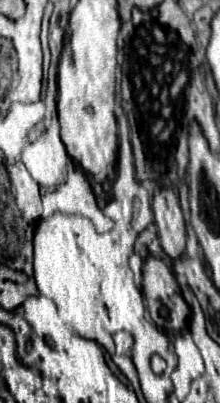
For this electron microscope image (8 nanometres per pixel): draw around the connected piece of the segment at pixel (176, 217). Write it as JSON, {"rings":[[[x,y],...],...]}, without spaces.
{"rings":[[[164,189],[160,195],[154,195],[152,205],[160,245],[168,257],[178,259],[186,251],[186,225],[178,197],[172,189]]]}

